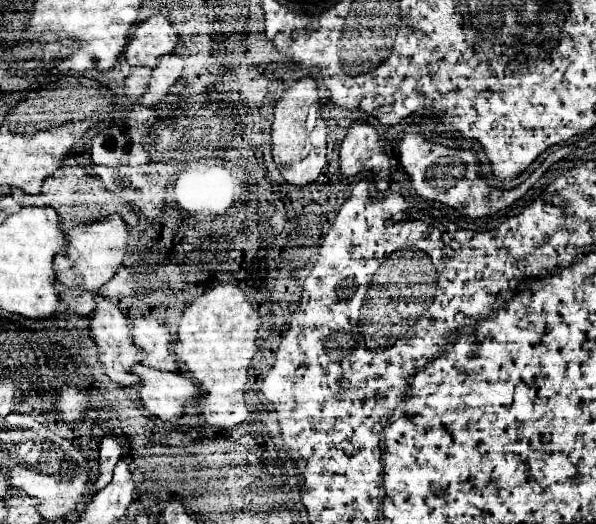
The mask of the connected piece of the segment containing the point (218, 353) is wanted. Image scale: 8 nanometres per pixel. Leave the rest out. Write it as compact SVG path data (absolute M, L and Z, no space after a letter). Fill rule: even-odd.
M227 282L199 294L181 316L175 354L181 362L185 362L197 380L197 386L205 394L199 402L199 414L203 414L207 424L217 426L219 430L227 430L239 422L249 420L251 410L247 404L243 404L241 388L257 350L259 326L261 316L251 306L245 292L237 284ZM233 408L237 408L239 414L233 416Z

